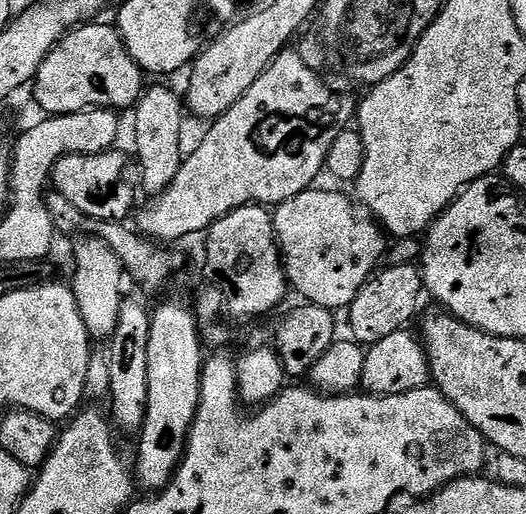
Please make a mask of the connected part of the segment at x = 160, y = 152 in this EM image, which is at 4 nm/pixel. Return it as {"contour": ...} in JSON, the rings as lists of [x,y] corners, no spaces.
{"contour":[[[163,86],[144,89],[142,98],[134,107],[135,154],[139,157],[139,178],[148,199],[154,200],[163,194],[177,176],[185,157],[183,146],[183,114],[185,106],[171,90]]]}

